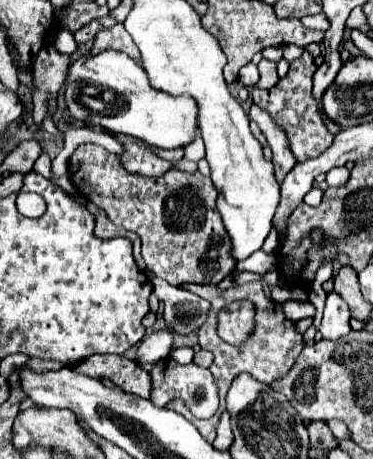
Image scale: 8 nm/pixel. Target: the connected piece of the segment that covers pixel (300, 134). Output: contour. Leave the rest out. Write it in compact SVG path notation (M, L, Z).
M303 51L303 55L289 65L287 75L283 79L279 79L279 83L275 87L265 89L265 91L263 89L253 91L253 103L257 107L265 109L273 117L273 121L279 127L283 127L297 163L303 163L307 159L321 155L333 141L333 137L327 133L327 129L319 117L317 103L311 97L311 77L313 77L315 69L317 69L315 59L311 57L309 51Z

